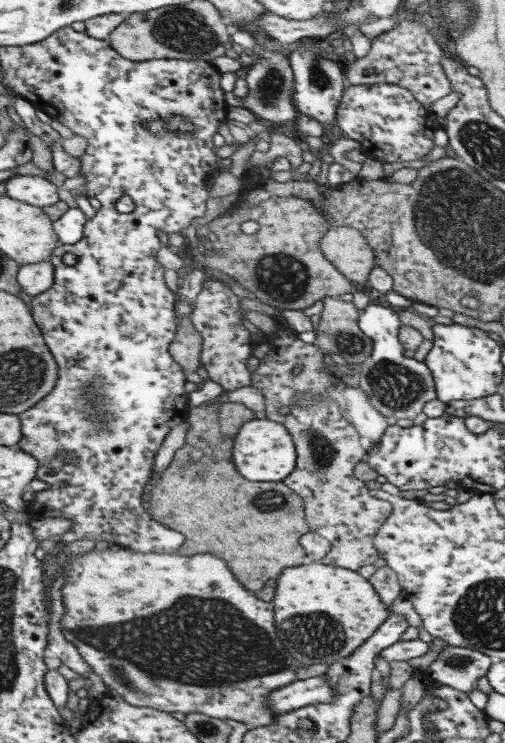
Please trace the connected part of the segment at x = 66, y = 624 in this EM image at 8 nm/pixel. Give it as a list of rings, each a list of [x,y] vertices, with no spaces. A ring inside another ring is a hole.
[[[97,545],[87,553],[71,557],[68,550],[62,555],[68,560],[63,565],[63,571],[69,574],[67,583],[63,585],[63,604],[65,604],[65,615],[61,619],[63,634],[69,642],[73,642],[89,666],[99,675],[105,686],[111,688],[110,693],[122,696],[133,706],[149,707],[165,712],[182,712],[185,715],[191,712],[201,712],[219,718],[221,720],[233,719],[248,727],[271,726],[277,722],[279,713],[275,713],[269,707],[269,696],[275,690],[285,688],[289,684],[299,680],[299,670],[304,663],[296,659],[285,648],[285,644],[279,638],[277,626],[275,626],[275,606],[271,602],[259,600],[255,592],[247,590],[231,572],[225,560],[213,556],[213,554],[195,554],[195,556],[181,556],[181,554],[141,554],[135,549],[120,546],[120,548],[108,548],[106,545]]]

